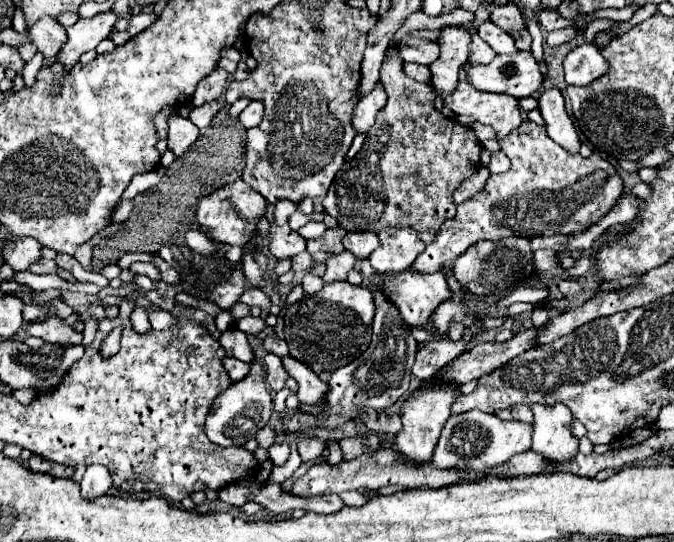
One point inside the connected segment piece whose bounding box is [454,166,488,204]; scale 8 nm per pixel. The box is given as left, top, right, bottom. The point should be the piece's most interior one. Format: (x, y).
(476, 182)

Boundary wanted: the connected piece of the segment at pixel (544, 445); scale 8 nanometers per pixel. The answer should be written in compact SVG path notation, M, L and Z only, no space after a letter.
M532 404L530 408L534 412L532 450L552 466L572 460L578 454L578 438L570 432L568 408L564 404Z

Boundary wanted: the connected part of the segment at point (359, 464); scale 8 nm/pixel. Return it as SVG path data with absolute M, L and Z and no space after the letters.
M380 448L378 452L368 452L358 456L352 462L340 462L338 466L330 466L330 464L316 464L312 466L302 478L294 480L292 488L288 494L292 496L322 496L322 494L340 494L344 490L360 490L360 488L368 488L368 490L378 490L382 486L388 484L400 484L404 488L440 488L440 486L448 486L452 482L460 482L460 480L476 480L482 476L456 476L456 472L436 472L436 468L432 468L432 462L424 464L424 466L414 466L414 464L404 464L394 450L390 448Z

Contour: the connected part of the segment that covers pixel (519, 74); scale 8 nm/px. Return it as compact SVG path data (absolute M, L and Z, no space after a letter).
M532 52L496 54L490 64L468 64L468 82L482 92L502 92L516 98L534 96L542 88L542 72Z

